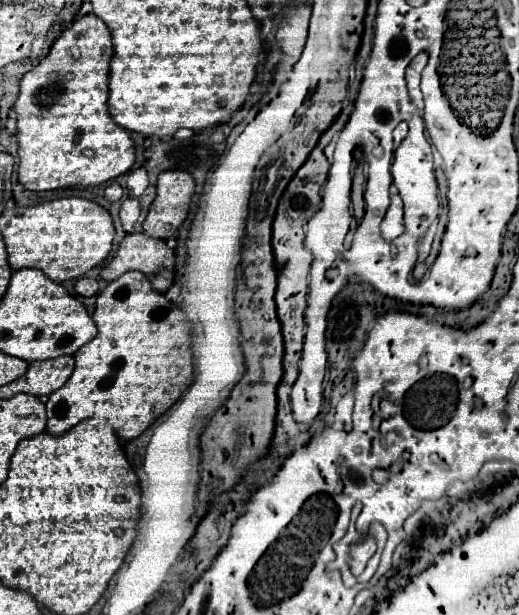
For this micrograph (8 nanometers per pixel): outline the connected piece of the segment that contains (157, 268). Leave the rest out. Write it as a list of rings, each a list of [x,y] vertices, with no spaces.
[[[133,233],[133,235],[125,235],[119,251],[113,255],[113,259],[101,269],[101,279],[105,281],[113,281],[115,273],[125,273],[125,271],[141,271],[151,287],[159,293],[165,293],[171,285],[173,285],[173,275],[175,275],[175,253],[173,249],[167,247],[167,243],[163,239],[153,239],[147,233]]]

